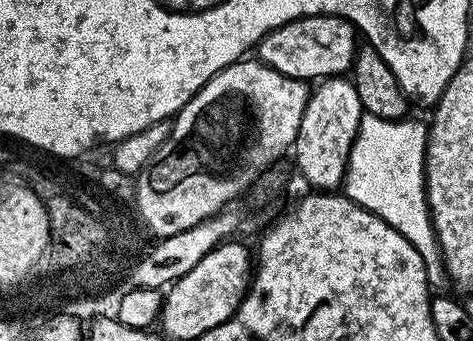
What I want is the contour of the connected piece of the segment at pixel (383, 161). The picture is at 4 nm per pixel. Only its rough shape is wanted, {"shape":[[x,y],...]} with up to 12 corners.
{"shape":[[365,113],[343,192],[447,281],[424,124]]}

